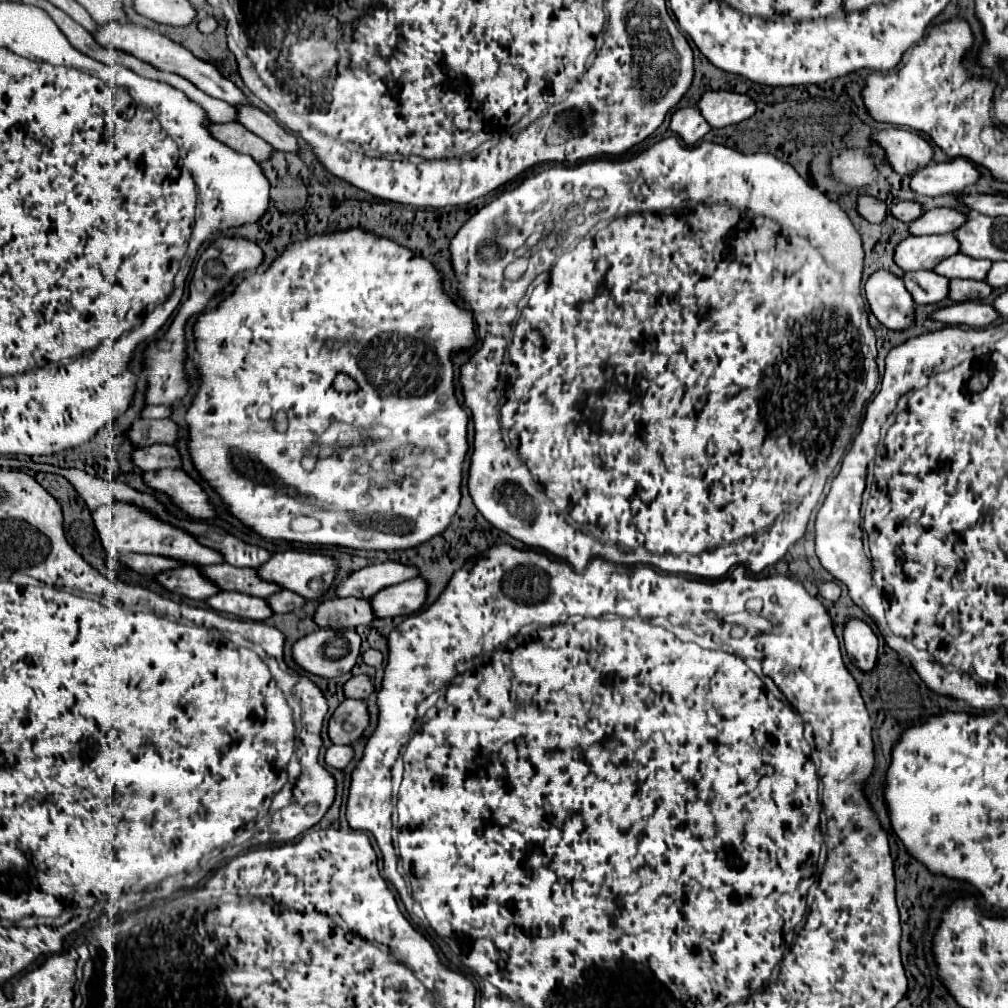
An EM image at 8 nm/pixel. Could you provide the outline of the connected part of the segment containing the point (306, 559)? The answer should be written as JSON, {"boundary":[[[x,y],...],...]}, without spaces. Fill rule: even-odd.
{"boundary":[[[305,550],[279,552],[259,568],[259,574],[263,574],[263,578],[267,578],[269,582],[279,582],[285,590],[297,592],[307,600],[321,598],[331,588],[337,572],[339,566],[335,558]],[[313,578],[323,580],[323,586],[319,590],[313,590],[309,586]]]}

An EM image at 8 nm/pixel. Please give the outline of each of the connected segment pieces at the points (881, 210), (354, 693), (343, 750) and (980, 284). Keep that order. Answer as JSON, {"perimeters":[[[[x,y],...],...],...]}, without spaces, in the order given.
{"perimeters":[[[[861,196],[857,200],[857,210],[865,220],[875,222],[875,224],[883,224],[887,218],[887,204],[871,196]]],[[[367,674],[353,676],[353,678],[347,680],[345,686],[343,686],[343,692],[345,692],[347,698],[361,698],[361,700],[365,700],[373,690],[375,690],[375,688],[373,688],[373,682],[371,682],[371,678],[369,678]]],[[[331,746],[325,754],[325,762],[333,768],[345,768],[353,760],[353,748],[351,746]]],[[[951,280],[951,294],[949,298],[955,302],[965,302],[973,298],[961,298],[961,296],[989,296],[993,288],[985,280]]]]}

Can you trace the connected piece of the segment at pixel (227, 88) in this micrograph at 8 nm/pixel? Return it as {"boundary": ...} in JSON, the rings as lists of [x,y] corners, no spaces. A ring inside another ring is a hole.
{"boundary":[[[109,22],[109,24],[101,26],[101,30],[95,32],[93,36],[103,46],[109,46],[113,50],[127,50],[129,54],[135,54],[139,60],[149,62],[151,66],[155,66],[163,72],[173,72],[173,74],[179,74],[179,76],[187,78],[189,82],[199,86],[199,90],[203,90],[205,94],[211,94],[213,98],[219,98],[219,100],[225,100],[231,106],[247,106],[249,104],[247,96],[229,78],[221,76],[213,62],[207,62],[207,60],[201,60],[201,58],[193,56],[187,48],[171,42],[169,38],[161,36],[159,32],[155,32],[151,28],[143,28],[143,26],[133,24],[133,22]]]}

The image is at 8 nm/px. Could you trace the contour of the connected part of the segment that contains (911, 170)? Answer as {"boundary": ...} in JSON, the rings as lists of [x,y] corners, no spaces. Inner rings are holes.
{"boundary":[[[901,128],[877,130],[873,142],[885,148],[887,160],[897,174],[911,176],[933,164],[933,146],[917,132]]]}

